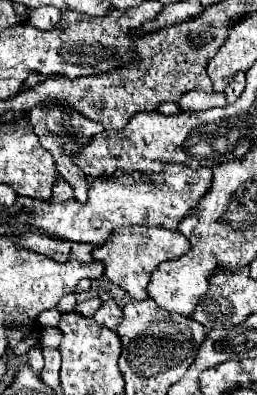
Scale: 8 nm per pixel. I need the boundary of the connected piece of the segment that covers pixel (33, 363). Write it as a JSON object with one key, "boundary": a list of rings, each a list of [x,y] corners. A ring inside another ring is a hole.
{"boundary":[[[34,347],[34,349],[30,349],[30,353],[28,353],[28,359],[30,359],[30,367],[32,367],[32,369],[34,369],[34,373],[40,377],[40,371],[42,371],[42,365],[44,365],[42,349],[40,349],[40,347]]]}

